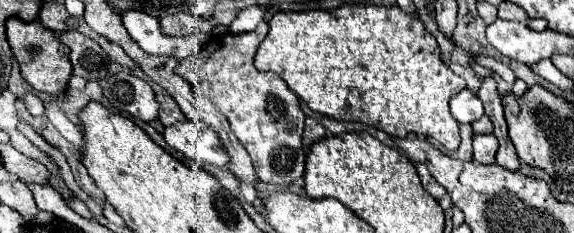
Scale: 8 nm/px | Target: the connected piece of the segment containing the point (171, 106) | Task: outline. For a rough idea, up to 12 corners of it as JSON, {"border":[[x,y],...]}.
{"border":[[157,94],[159,122],[175,126],[187,116],[169,94]]}

